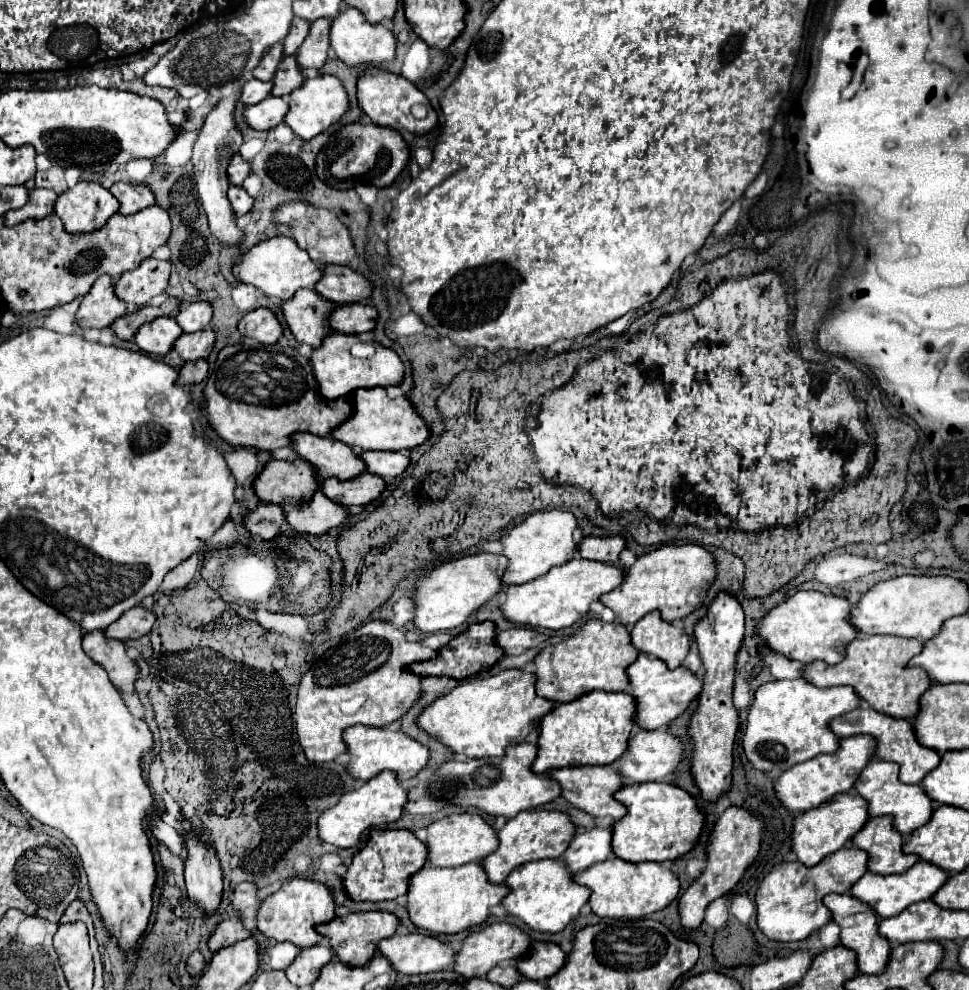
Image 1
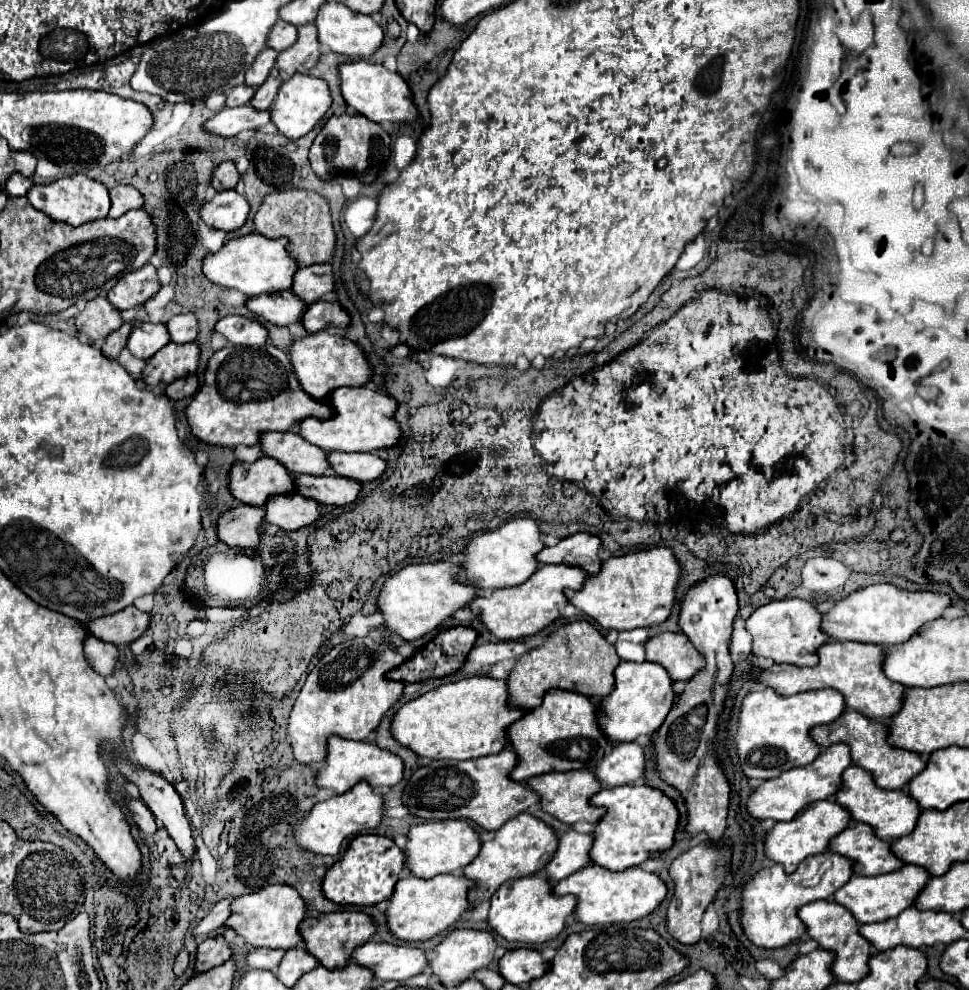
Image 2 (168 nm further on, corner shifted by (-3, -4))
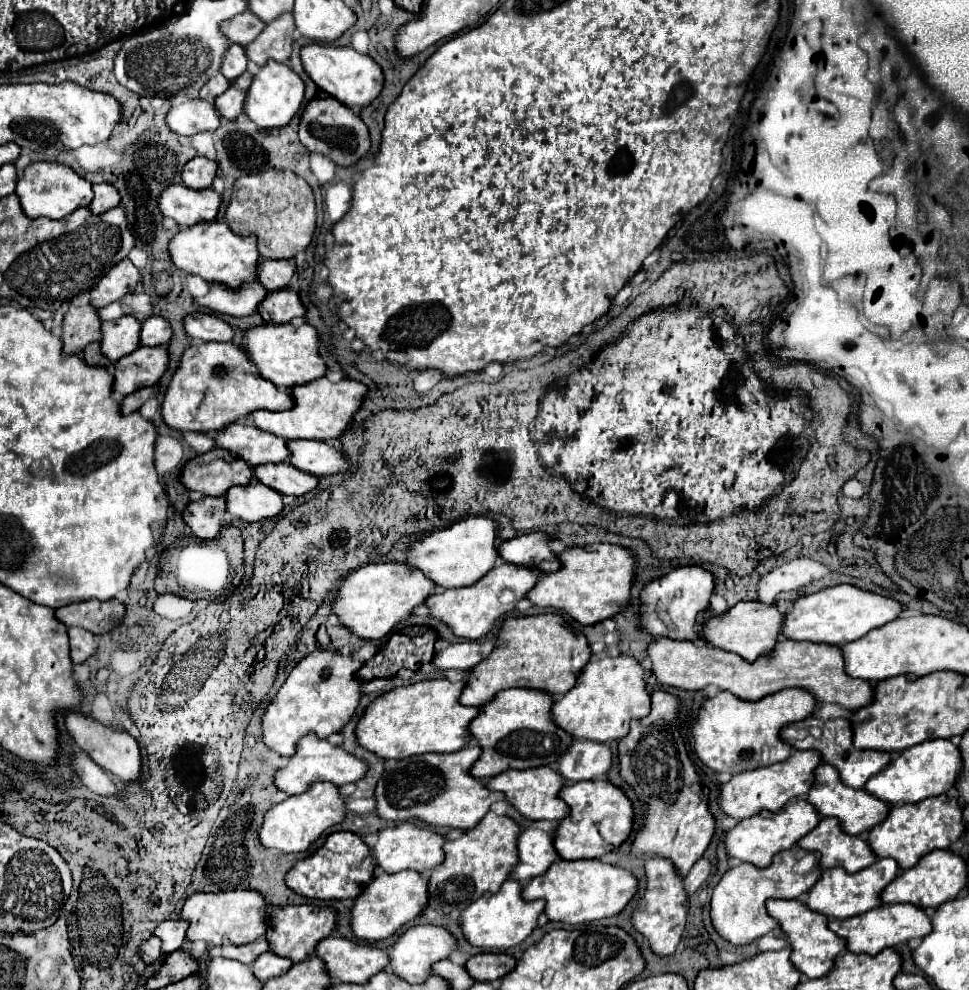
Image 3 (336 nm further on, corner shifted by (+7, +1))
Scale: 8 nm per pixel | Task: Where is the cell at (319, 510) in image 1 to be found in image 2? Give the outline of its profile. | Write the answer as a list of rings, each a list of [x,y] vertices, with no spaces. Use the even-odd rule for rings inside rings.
[[[297,492],[269,496],[263,504],[265,522],[279,526],[281,530],[299,530],[313,524],[319,518],[319,504]]]

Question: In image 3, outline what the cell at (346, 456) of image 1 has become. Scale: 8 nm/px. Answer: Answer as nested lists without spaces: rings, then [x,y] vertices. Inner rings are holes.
[[[233,423],[217,437],[217,447],[233,451],[235,457],[245,459],[251,467],[263,463],[283,463],[291,459],[291,449],[283,437],[261,431],[255,425]]]

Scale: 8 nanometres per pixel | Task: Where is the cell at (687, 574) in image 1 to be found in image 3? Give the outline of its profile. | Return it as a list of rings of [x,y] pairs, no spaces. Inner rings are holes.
[[[587,545],[559,553],[563,567],[555,573],[545,573],[527,599],[539,607],[553,607],[571,615],[581,625],[595,625],[613,619],[631,605],[631,587],[635,581],[637,557],[635,551],[621,545]]]

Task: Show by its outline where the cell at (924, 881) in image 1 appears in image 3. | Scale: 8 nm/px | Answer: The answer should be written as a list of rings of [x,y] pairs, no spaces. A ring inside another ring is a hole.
[[[877,859],[871,867],[857,871],[857,873],[847,873],[843,869],[825,869],[823,877],[819,883],[809,891],[807,905],[813,911],[821,911],[829,919],[847,919],[861,915],[865,911],[877,909],[881,905],[881,893],[883,889],[899,875],[899,865],[895,859]]]

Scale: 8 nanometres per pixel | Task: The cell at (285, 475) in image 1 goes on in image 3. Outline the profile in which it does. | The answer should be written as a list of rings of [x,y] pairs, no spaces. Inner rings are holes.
[[[213,449],[187,461],[179,479],[191,491],[223,497],[231,487],[251,483],[255,473],[243,459],[233,457],[225,449]]]

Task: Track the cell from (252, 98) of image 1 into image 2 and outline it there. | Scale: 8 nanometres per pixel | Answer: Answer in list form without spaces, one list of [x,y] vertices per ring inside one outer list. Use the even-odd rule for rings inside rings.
[[[239,84],[237,88],[233,88],[233,90],[227,94],[225,104],[227,104],[227,106],[243,106],[243,104],[249,104],[249,100],[253,98],[253,92],[255,92],[255,88],[251,88],[251,86],[247,86],[247,84]]]

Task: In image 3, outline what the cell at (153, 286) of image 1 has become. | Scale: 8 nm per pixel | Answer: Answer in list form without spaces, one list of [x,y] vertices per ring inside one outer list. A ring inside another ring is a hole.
[[[123,259],[91,291],[91,305],[101,309],[113,301],[119,301],[127,293],[133,293],[139,281],[141,281],[139,269],[129,259]]]

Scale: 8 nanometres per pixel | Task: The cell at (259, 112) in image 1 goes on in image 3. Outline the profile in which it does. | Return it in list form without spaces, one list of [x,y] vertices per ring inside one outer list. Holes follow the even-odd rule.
[[[197,99],[183,103],[167,113],[167,125],[181,135],[197,135],[203,131],[215,131],[221,125],[221,115],[213,103]]]

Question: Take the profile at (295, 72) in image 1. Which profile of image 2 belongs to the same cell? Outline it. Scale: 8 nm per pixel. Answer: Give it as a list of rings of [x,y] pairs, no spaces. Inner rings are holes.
[[[273,68],[271,70],[271,74],[269,74],[269,78],[259,86],[259,88],[255,88],[255,94],[253,94],[253,100],[251,100],[251,106],[255,108],[255,110],[269,110],[269,106],[273,104],[273,100],[275,100],[275,96],[277,96],[277,88],[281,86],[281,78],[279,78],[279,72],[277,72],[277,68]]]

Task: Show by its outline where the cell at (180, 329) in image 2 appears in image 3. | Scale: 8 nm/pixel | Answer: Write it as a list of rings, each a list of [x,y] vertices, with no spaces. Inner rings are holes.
[[[149,317],[141,327],[141,345],[167,345],[173,329],[165,317]]]

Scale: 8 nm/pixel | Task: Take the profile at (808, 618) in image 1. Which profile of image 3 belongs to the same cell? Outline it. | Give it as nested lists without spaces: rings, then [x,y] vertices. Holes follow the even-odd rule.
[[[741,601],[735,607],[731,607],[721,619],[709,619],[703,631],[707,643],[737,653],[751,663],[759,657],[767,657],[773,651],[779,637],[783,635],[783,623],[785,623],[785,615],[779,613],[777,605],[773,603],[767,605],[761,601]]]

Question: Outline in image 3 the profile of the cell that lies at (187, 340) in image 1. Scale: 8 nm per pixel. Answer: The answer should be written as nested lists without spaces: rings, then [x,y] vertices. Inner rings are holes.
[[[139,347],[115,363],[115,395],[125,397],[141,387],[155,385],[169,367],[165,347]]]

